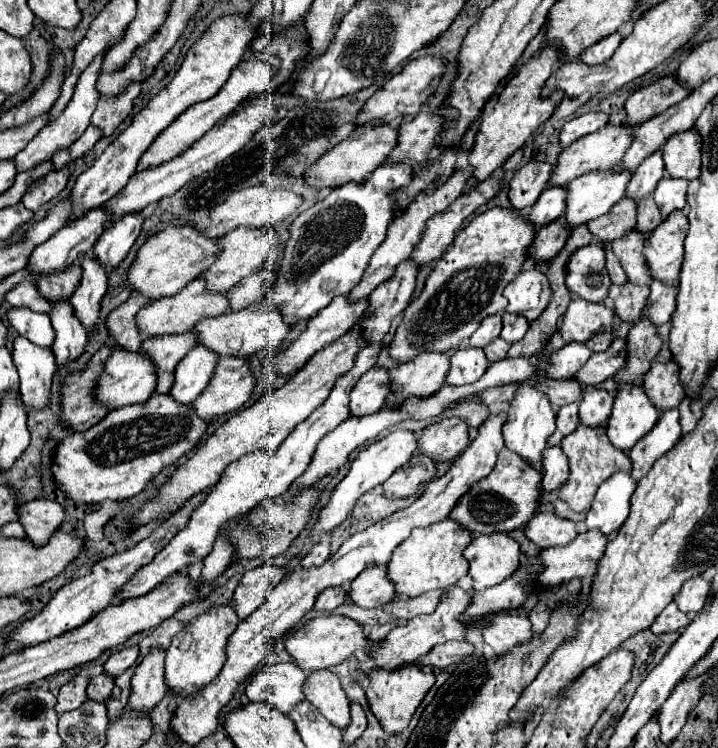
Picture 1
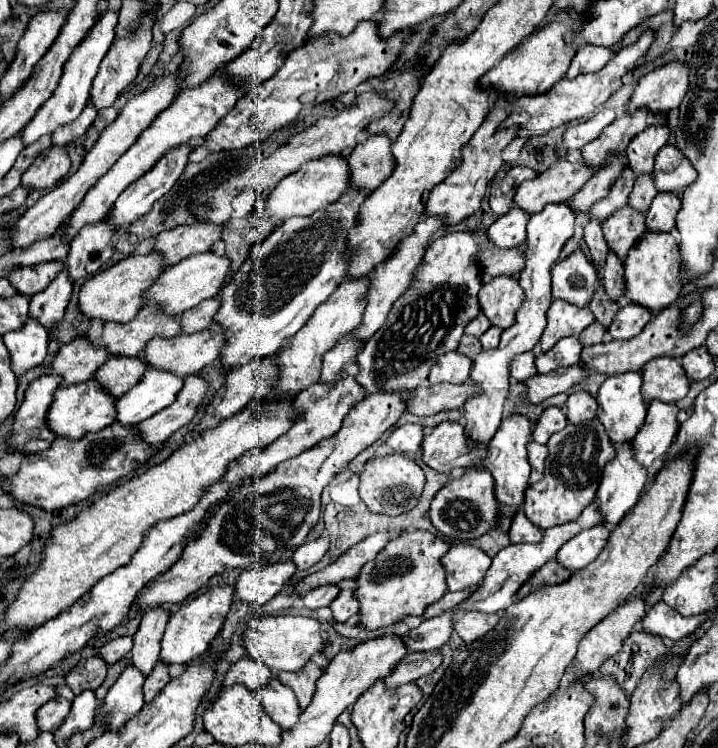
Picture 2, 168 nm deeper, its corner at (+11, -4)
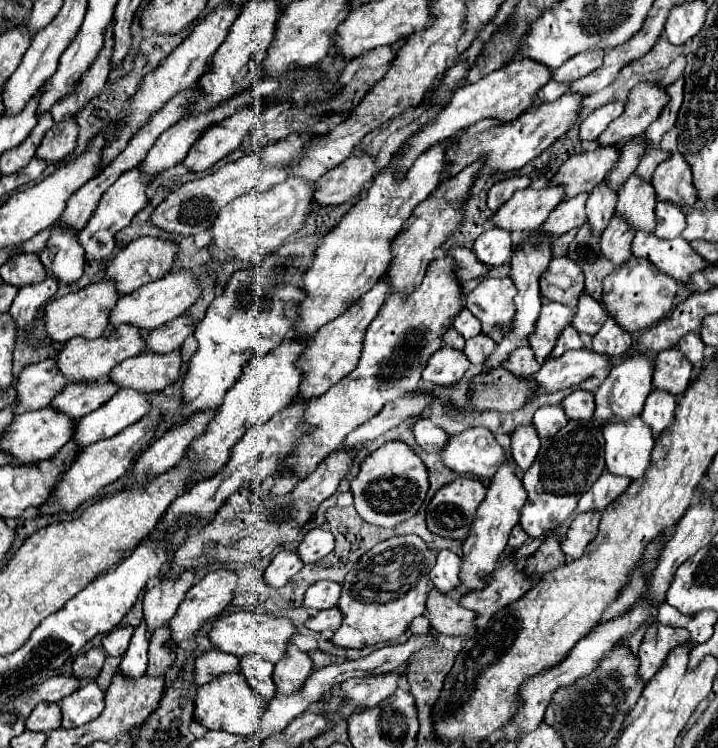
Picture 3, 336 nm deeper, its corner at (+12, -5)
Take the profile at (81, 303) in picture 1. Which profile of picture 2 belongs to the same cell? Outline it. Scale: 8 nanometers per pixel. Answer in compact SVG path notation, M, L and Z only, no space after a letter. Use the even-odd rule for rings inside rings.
M105 221L97 223L97 227L87 227L77 239L73 239L65 265L69 269L71 281L93 275L99 271L113 255L109 231L105 231Z

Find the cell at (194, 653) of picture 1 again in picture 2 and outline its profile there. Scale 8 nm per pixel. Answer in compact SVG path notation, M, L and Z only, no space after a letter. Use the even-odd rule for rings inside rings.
M215 587L213 591L181 605L181 609L175 615L171 615L165 635L161 639L161 661L171 667L171 665L185 665L201 657L209 649L215 635L221 631L227 613L231 609L231 603L233 603L233 587Z

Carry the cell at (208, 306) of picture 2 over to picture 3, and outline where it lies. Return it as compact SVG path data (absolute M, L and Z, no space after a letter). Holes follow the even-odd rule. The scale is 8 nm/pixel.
M178 316L176 320L170 320L168 324L152 330L152 332L144 332L142 340L146 344L146 352L152 354L168 354L180 348L180 344L194 332L194 324L190 322L190 318Z

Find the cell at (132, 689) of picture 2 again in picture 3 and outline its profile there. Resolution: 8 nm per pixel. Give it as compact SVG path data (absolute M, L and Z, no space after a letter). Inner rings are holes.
M142 620L140 626L134 628L130 646L120 662L120 670L124 672L124 676L134 678L146 672L146 664L148 664L148 636L146 636L146 624Z

